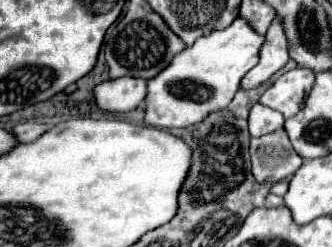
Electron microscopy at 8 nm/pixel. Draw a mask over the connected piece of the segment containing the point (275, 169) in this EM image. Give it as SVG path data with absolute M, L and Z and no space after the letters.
M284 130L250 140L252 174L258 182L280 182L292 176L304 162L296 154Z

